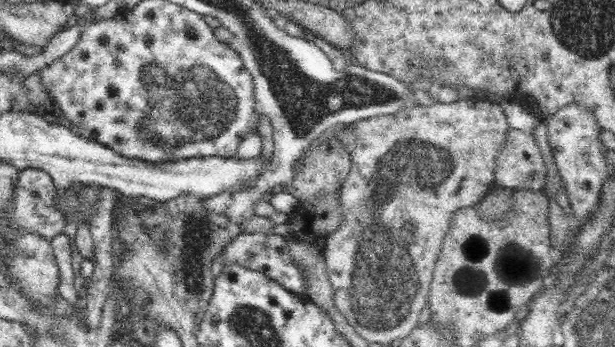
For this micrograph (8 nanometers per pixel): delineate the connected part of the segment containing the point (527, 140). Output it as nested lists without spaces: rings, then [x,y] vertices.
[[[510,129],[508,139],[496,159],[496,187],[544,191],[548,169],[532,133]]]

